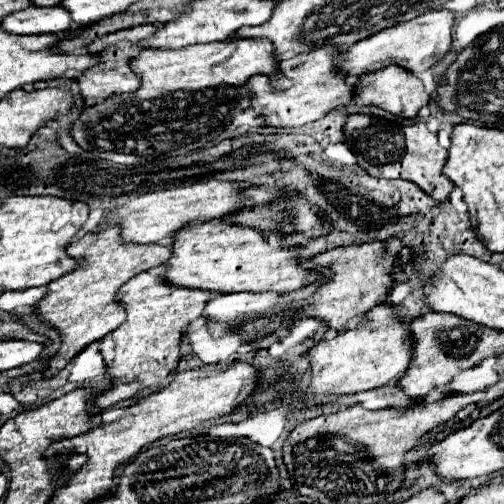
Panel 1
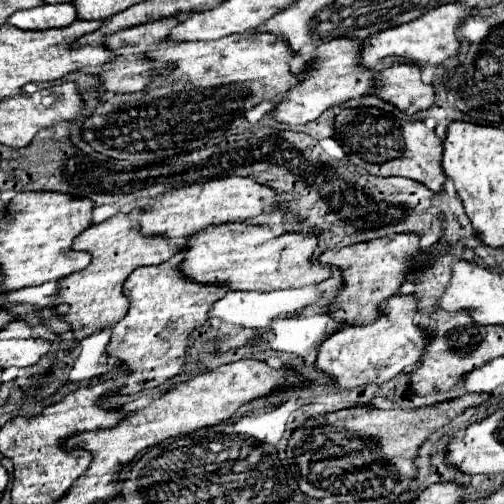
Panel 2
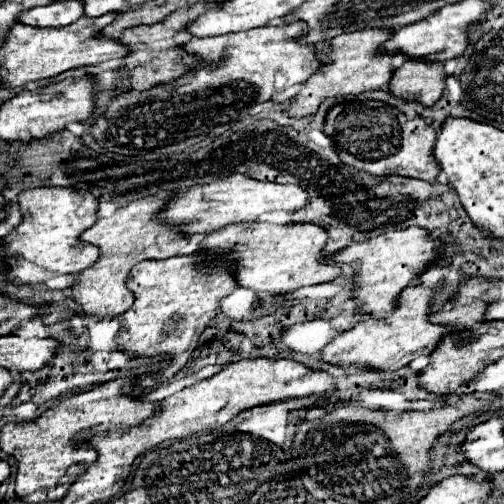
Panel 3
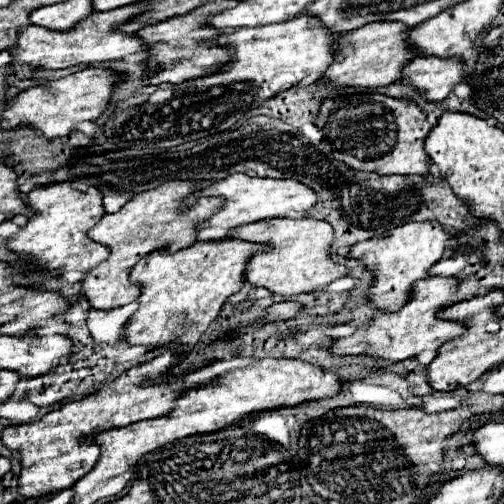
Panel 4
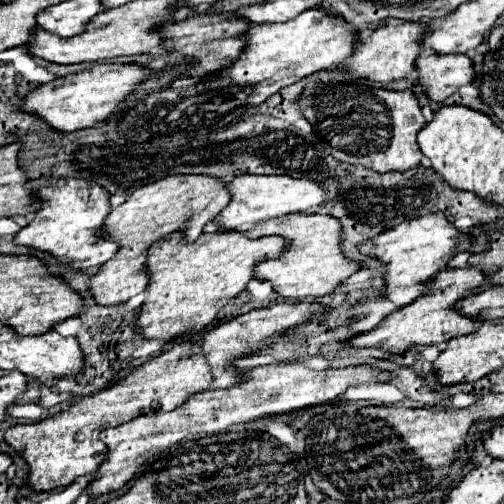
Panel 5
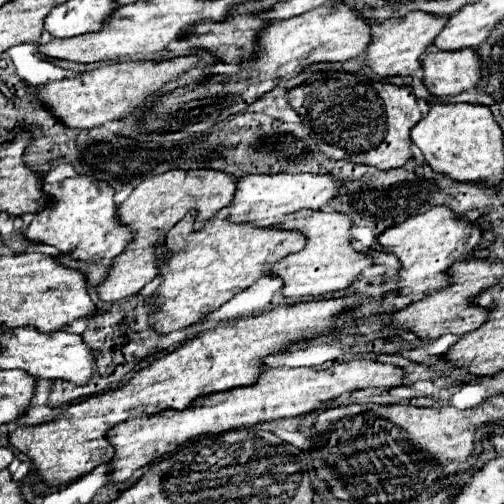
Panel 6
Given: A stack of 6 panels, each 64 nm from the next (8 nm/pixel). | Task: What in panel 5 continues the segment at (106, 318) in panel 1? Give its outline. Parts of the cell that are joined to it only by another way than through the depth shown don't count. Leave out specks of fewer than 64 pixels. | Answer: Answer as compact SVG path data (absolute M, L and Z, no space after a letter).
M166 176L150 186L138 188L122 206L114 208L102 226L102 234L118 244L118 254L104 262L90 278L88 288L94 302L98 306L114 306L140 294L148 286L148 276L144 276L144 256L148 248L178 230L186 234L186 242L194 242L206 222L228 206L228 192L224 192L220 184L224 182L210 176Z

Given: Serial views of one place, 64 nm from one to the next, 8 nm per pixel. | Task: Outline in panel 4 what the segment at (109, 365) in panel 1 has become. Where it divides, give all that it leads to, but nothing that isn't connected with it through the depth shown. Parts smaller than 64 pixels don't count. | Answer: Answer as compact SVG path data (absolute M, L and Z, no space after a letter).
M216 240L216 242L196 242L194 246L180 250L180 252L174 252L174 254L172 252L154 252L152 256L142 258L130 272L130 280L140 286L140 296L138 296L138 310L128 318L128 322L124 326L126 342L132 344L132 346L146 346L148 350L154 350L154 348L160 348L160 346L176 346L176 348L190 348L192 350L196 346L196 342L200 340L200 336L210 326L210 322L218 316L218 312L226 304L226 300L244 286L244 260L248 260L248 256L252 256L252 244L244 244L242 240Z

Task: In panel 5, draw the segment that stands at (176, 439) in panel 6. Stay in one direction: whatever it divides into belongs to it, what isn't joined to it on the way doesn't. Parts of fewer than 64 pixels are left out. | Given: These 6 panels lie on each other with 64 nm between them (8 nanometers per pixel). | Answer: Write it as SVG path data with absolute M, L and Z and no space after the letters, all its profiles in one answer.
M280 362L280 364L268 364L258 366L252 370L246 370L238 376L238 382L230 388L222 390L204 390L188 398L185 403L171 411L158 415L142 415L134 418L122 426L108 428L100 434L100 440L108 448L106 460L100 464L98 472L92 476L92 490L90 498L98 498L102 494L120 490L136 470L144 464L146 458L160 454L162 450L170 448L172 444L180 442L185 434L214 434L230 424L242 424L254 418L260 418L264 414L280 414L280 412L294 412L306 406L316 406L324 402L332 402L338 394L342 394L348 386L362 384L362 382L382 382L390 374L376 370L372 366L354 366L354 368L342 368L342 370L312 370L304 364L296 362Z

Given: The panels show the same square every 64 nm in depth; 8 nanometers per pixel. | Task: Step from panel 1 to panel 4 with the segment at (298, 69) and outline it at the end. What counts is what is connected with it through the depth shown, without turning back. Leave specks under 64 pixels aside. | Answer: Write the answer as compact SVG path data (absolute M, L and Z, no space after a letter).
M372 22L336 36L334 60L318 82L328 82L336 88L378 88L398 82L404 62L408 62L410 56L410 48L404 44L404 32L408 32L408 28L400 22Z

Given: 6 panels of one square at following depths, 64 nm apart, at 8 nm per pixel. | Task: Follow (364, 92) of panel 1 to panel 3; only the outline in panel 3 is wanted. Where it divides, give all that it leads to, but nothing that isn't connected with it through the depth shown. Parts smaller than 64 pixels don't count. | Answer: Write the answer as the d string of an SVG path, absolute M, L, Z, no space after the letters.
M406 60L392 72L388 92L404 102L420 102L432 106L440 100L446 84L444 64L428 64L422 60Z

